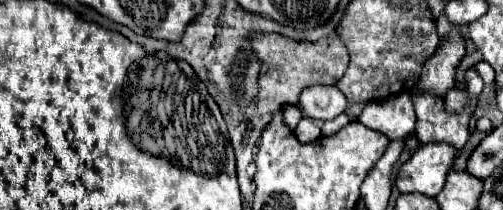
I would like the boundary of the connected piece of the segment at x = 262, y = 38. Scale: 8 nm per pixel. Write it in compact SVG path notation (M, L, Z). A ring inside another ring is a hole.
M259 34L251 38L251 44L261 60L261 74L259 74L259 96L257 96L257 112L259 114L275 114L285 106L299 104L299 92L309 86L317 84L337 84L343 72L349 66L349 52L339 36L323 42L295 42L279 34Z

